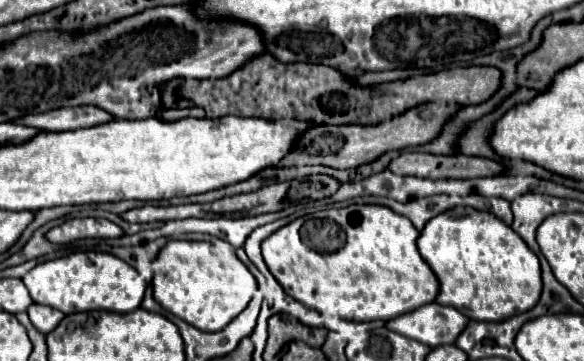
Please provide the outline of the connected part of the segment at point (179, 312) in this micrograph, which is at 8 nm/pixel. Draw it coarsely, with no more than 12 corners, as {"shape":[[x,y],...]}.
{"shape":[[170,240],[156,302],[218,332],[258,282],[230,244]]}

